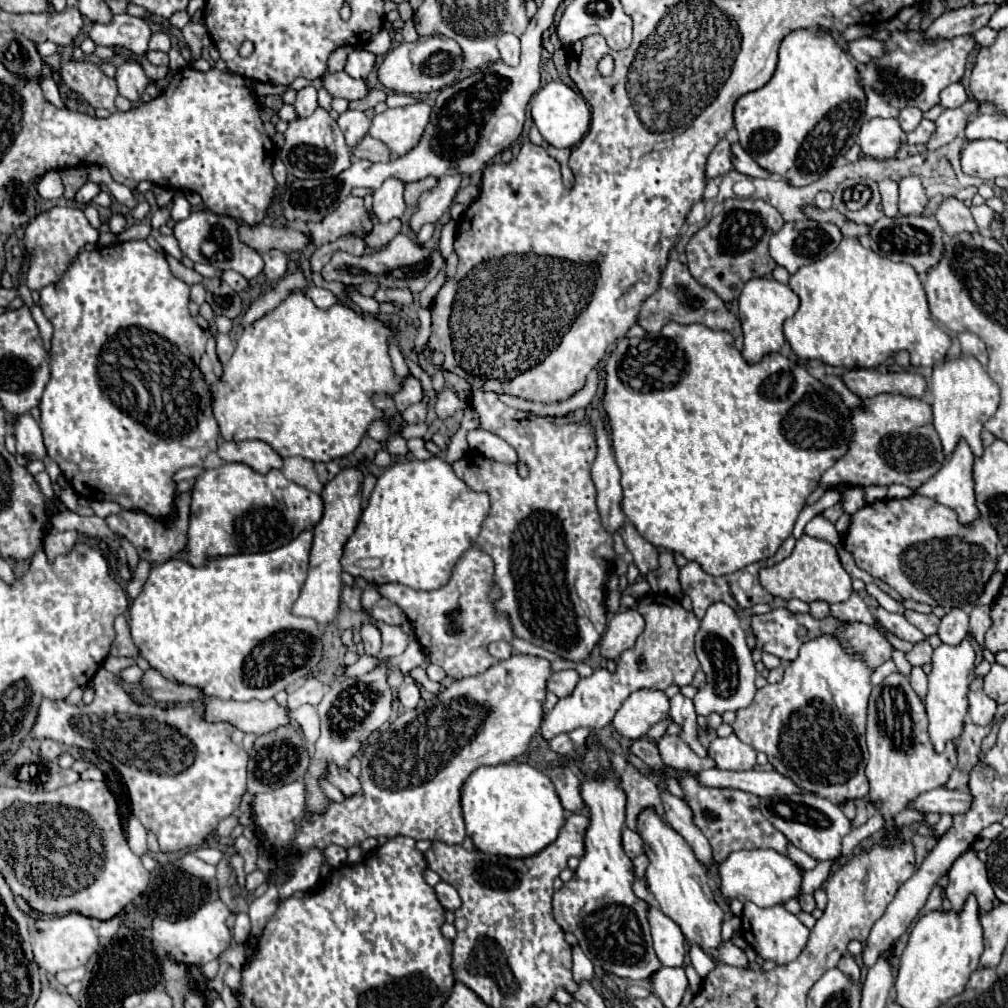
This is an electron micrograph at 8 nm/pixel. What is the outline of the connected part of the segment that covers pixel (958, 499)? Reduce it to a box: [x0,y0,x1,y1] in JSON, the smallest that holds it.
[914,442,980,526]

